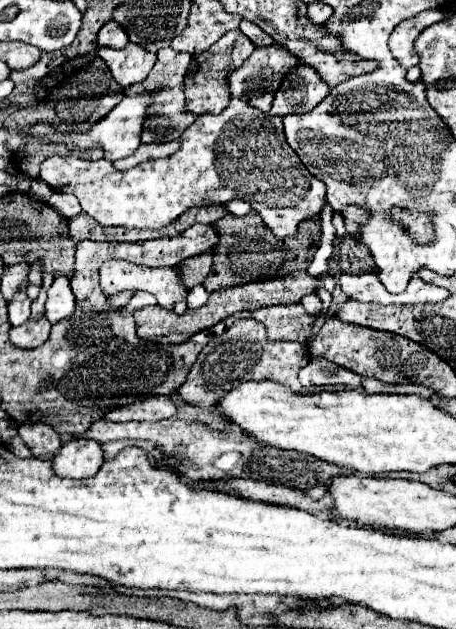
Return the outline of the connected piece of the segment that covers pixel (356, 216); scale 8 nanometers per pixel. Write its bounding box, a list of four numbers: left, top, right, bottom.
[343,205,367,235]

